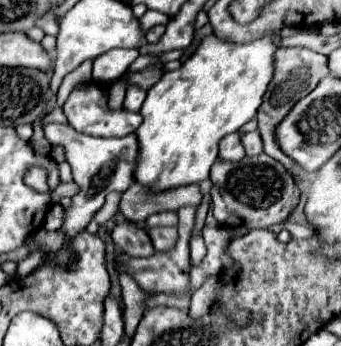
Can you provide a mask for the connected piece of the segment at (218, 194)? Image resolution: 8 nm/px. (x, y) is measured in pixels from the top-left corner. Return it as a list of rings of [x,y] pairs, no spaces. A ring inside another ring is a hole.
[[[266,153],[258,157],[244,157],[240,163],[216,161],[210,173],[212,181],[212,215],[220,225],[230,227],[272,227],[284,223],[294,207],[298,205],[300,191],[294,183],[292,173],[284,169],[282,163],[268,157]]]

